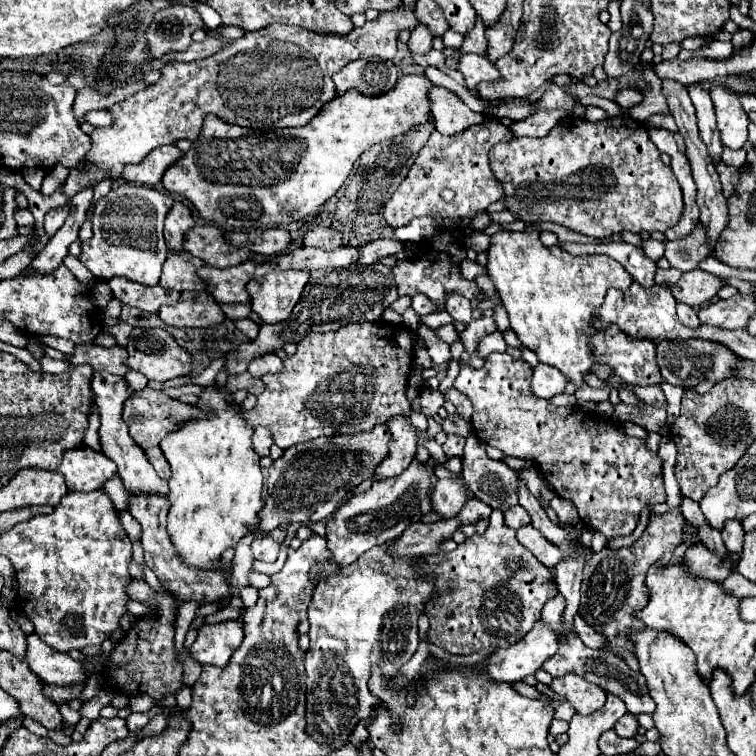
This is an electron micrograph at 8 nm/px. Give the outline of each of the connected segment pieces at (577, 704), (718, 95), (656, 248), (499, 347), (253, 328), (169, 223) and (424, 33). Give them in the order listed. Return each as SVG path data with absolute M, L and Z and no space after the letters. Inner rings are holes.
M573 673L553 679L549 689L561 695L579 715L589 715L605 705L605 691Z
M715 87L711 99L715 105L717 129L721 131L721 143L731 151L739 151L747 143L749 115L743 111L739 97L723 87Z
M650 238L647 240L643 240L642 249L648 258L657 262L664 256L665 243Z
M493 331L493 333L489 333L489 335L485 335L485 337L481 339L477 355L479 355L481 359L485 359L489 353L493 353L493 351L501 351L501 353L503 353L505 349L507 349L507 343L505 343L503 335L501 335L499 331Z
M239 319L239 321L235 321L235 327L237 327L247 339L255 339L257 333L259 333L259 325L257 325L255 321L251 321L251 319Z
M175 201L173 209L169 211L169 217L165 219L165 241L167 241L169 253L183 251L185 233L193 227L195 227L195 221L191 217L191 211L183 203Z
M417 25L413 31L411 31L411 39L409 39L409 51L415 53L415 55L425 55L431 51L431 33L427 27L423 25Z

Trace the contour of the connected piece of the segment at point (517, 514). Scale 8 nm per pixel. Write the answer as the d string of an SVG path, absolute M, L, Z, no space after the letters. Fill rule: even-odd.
M515 505L513 509L505 511L505 523L507 523L509 527L517 529L517 527L521 527L521 525L529 525L529 523L531 523L531 515L527 513L525 507Z

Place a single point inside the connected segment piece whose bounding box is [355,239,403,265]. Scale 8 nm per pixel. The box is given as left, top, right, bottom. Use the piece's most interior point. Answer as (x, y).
(372, 251)

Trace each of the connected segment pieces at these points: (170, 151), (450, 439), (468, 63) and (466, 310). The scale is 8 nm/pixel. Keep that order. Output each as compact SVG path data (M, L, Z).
M163 145L159 149L153 149L153 153L149 153L149 157L145 157L145 161L141 161L139 165L127 165L121 177L129 183L157 185L165 169L169 169L169 165L173 165L173 161L179 161L181 157L181 149L177 149L175 145Z
M447 435L447 441L443 443L443 451L447 457L461 457L463 455L463 445L465 445L465 437L461 435Z
M461 55L459 71L465 75L469 91L473 91L475 85L481 81L499 81L501 79L501 73L497 73L497 69L481 55Z
M449 295L447 297L447 303L445 303L445 309L447 313L453 317L453 321L459 321L459 323L465 323L469 325L471 323L471 305L465 297L459 297L459 295Z

